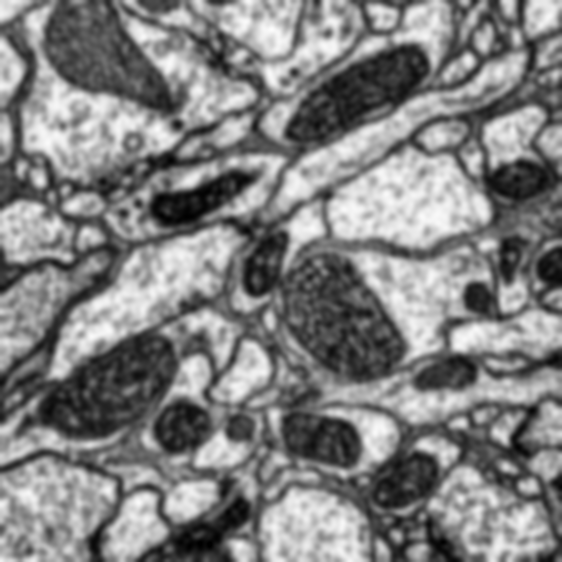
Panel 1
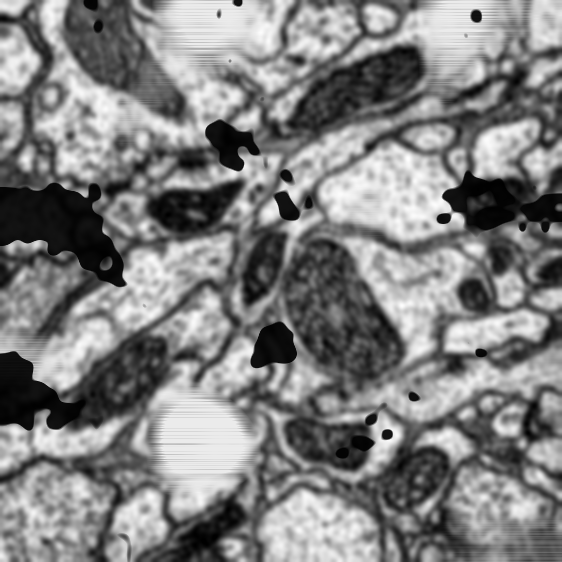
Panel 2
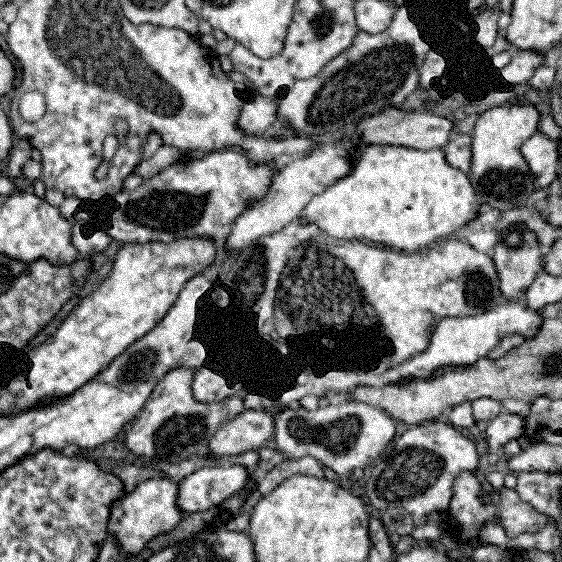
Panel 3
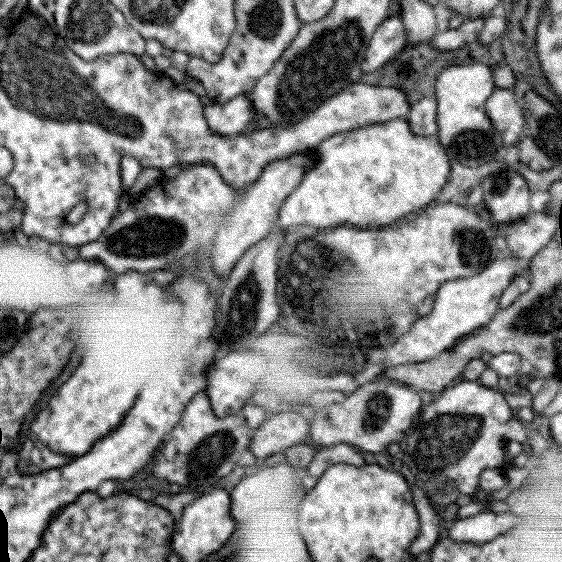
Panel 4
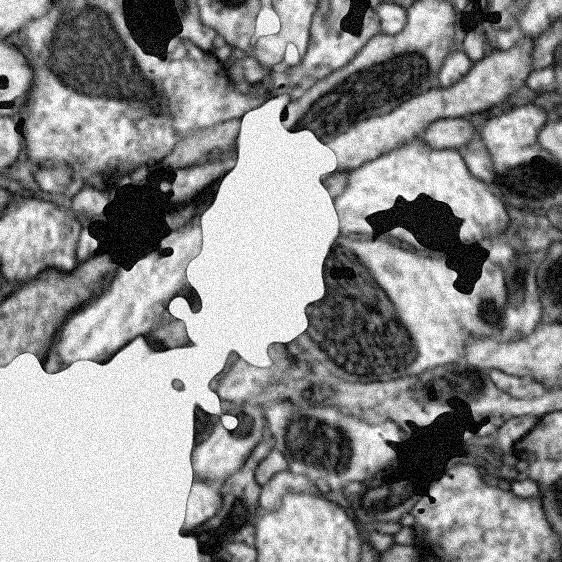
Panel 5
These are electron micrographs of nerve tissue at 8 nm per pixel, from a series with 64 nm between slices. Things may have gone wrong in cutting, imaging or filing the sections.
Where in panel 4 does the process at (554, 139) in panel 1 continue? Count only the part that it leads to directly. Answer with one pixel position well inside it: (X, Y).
(509, 119)

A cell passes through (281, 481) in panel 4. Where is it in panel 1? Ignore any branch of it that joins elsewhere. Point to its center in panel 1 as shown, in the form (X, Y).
(189, 500)

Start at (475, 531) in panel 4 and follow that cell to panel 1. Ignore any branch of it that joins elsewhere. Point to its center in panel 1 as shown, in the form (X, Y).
(418, 553)

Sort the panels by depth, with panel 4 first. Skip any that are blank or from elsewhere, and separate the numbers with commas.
4, 3, 2, 1, 5

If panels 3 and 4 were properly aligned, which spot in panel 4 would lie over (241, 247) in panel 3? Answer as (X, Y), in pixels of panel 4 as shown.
(235, 256)

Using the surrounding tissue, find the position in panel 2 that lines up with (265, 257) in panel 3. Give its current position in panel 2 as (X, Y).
(273, 251)

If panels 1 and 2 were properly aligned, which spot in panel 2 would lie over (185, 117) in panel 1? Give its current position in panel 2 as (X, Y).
(189, 118)

